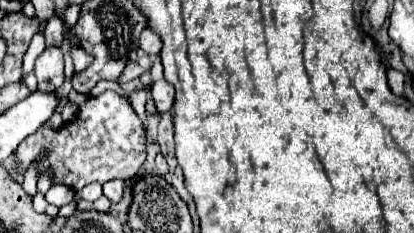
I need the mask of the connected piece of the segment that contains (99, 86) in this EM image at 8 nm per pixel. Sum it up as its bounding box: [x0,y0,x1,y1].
[90,80,128,97]

